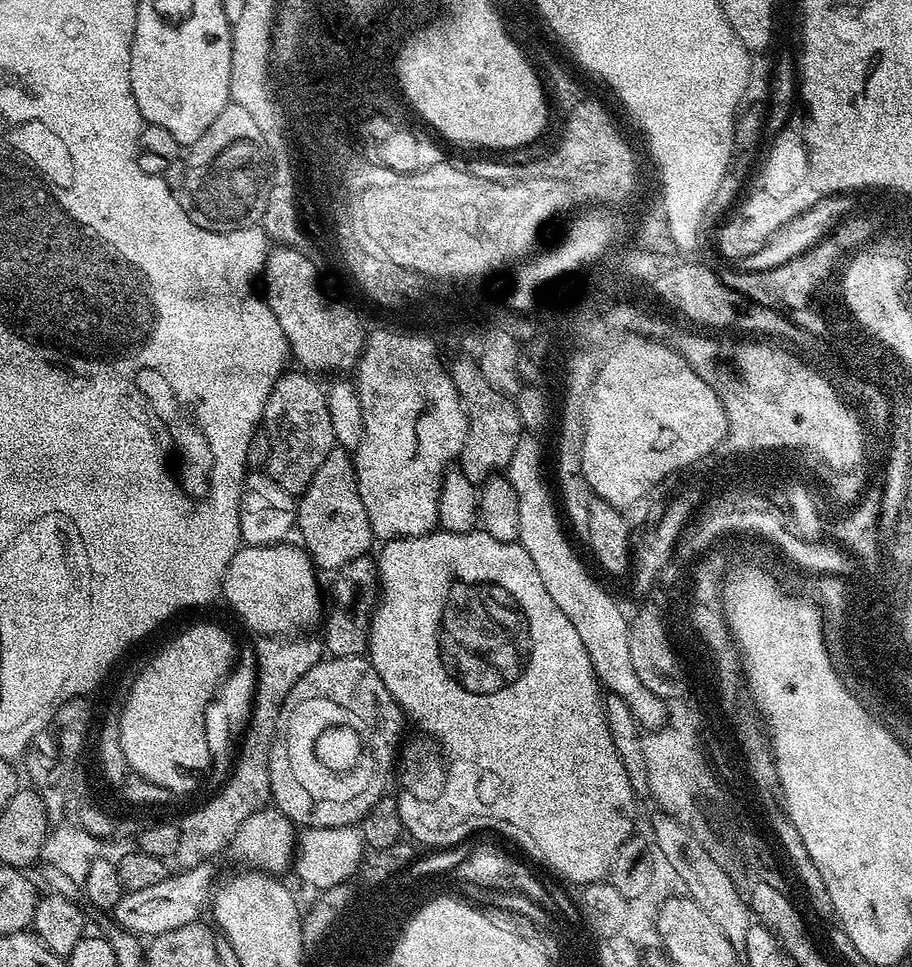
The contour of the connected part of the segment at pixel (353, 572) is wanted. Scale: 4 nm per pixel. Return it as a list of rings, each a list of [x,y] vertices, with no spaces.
[[[371,555],[354,558],[354,562],[346,562],[346,566],[335,569],[336,581],[332,584],[332,605],[327,605],[326,619],[323,621],[324,636],[322,643],[329,657],[333,656],[364,656],[368,651],[368,630],[374,605],[378,599],[378,564]]]

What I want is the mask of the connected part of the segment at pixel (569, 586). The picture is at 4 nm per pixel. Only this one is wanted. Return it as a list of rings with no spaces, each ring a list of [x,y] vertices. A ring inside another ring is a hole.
[[[532,434],[521,435],[518,446],[514,446],[514,458],[510,458],[506,469],[510,486],[514,486],[514,494],[518,494],[518,542],[526,554],[534,558],[534,566],[538,566],[538,574],[542,574],[542,582],[546,582],[546,590],[550,590],[550,598],[554,598],[558,610],[574,622],[574,630],[578,630],[578,636],[590,654],[601,685],[626,702],[641,729],[663,728],[669,718],[669,705],[664,698],[648,690],[634,670],[628,637],[629,617],[620,613],[615,598],[584,569],[571,542],[564,537],[565,525],[553,489],[550,484],[548,489],[544,481],[544,448],[535,438]]]

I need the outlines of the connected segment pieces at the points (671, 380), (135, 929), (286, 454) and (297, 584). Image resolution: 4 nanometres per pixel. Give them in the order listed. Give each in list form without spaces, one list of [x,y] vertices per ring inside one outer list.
[[[641,338],[635,342],[637,344],[621,343],[616,348],[617,360],[611,360],[608,368],[604,368],[604,376],[600,376],[600,380],[596,380],[596,401],[592,403],[592,417],[587,419],[585,438],[582,442],[582,474],[586,474],[586,482],[592,487],[593,493],[599,499],[610,502],[621,510],[628,510],[631,504],[638,503],[655,484],[662,483],[671,472],[676,472],[679,468],[688,468],[695,460],[700,460],[703,456],[704,459],[711,457],[722,442],[728,426],[724,407],[714,394],[714,390],[710,390],[710,386],[706,386],[706,382],[702,382],[702,378],[698,378],[696,371],[676,353],[675,348],[667,348],[666,345]]]
[[[211,863],[199,864],[197,868],[185,868],[177,871],[177,876],[165,875],[162,882],[146,886],[142,890],[125,891],[114,909],[115,923],[140,938],[160,936],[163,932],[174,930],[178,926],[197,923],[201,919],[200,911],[207,909],[214,892]]]
[[[300,370],[295,371],[285,371],[284,375],[279,376],[274,382],[274,386],[264,403],[262,432],[264,428],[264,436],[268,439],[268,468],[266,467],[266,474],[274,482],[278,482],[278,486],[282,486],[282,490],[286,490],[294,497],[299,497],[300,493],[306,490],[310,478],[314,478],[318,466],[322,466],[322,462],[326,462],[326,454],[332,452],[336,444],[336,435],[334,434],[334,426],[330,422],[328,403],[324,397],[325,389],[319,388],[312,381],[315,379],[311,375]]]
[[[292,542],[271,544],[270,546],[244,546],[228,561],[228,569],[224,575],[222,585],[222,600],[236,611],[236,616],[249,628],[260,636],[291,637],[300,634],[303,628],[312,628],[321,623],[322,604],[320,608],[320,584],[316,581],[318,575],[311,556],[303,547],[295,548]]]

